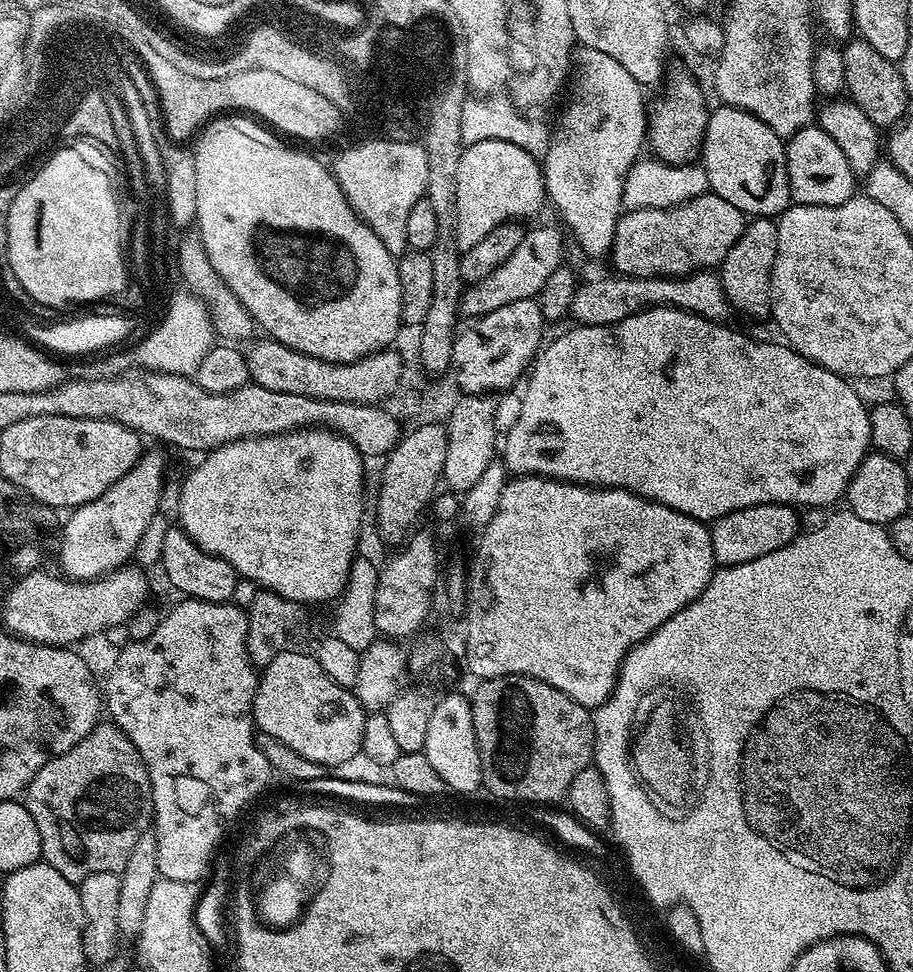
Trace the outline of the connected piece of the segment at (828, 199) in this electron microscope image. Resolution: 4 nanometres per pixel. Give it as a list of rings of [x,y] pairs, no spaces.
[[[818,126],[798,130],[786,144],[788,153],[788,181],[792,187],[792,199],[797,204],[814,206],[838,206],[854,195],[858,188],[857,177],[852,175],[846,154],[830,134]]]

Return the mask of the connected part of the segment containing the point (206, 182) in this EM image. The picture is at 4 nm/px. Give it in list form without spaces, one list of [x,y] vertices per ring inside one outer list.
[[[224,126],[208,133],[204,138],[196,142],[194,149],[197,168],[197,200],[194,215],[194,224],[200,227],[199,243],[208,255],[213,270],[220,275],[221,282],[242,302],[242,306],[257,325],[265,328],[267,335],[278,343],[302,352],[305,356],[313,356],[320,361],[328,361],[331,364],[350,364],[372,353],[387,349],[397,339],[402,321],[402,292],[400,286],[400,265],[397,257],[382,246],[382,242],[370,230],[356,211],[352,209],[344,192],[336,182],[335,175],[328,172],[312,156],[304,152],[295,152],[284,144],[267,144],[264,140],[258,140],[246,132],[232,126]]]

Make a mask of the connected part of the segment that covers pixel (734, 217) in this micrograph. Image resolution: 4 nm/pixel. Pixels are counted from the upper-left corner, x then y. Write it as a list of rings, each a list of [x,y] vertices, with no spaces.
[[[711,194],[695,196],[685,204],[673,208],[643,208],[633,212],[625,211],[616,223],[610,260],[616,263],[615,271],[626,276],[691,276],[694,272],[716,270],[723,265],[728,251],[744,233],[744,213],[730,206],[726,198]]]

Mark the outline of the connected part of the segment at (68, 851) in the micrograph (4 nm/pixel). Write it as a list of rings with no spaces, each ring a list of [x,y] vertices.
[[[111,722],[97,723],[82,742],[47,760],[28,783],[27,796],[28,813],[38,826],[43,863],[73,882],[90,874],[119,874],[134,842],[149,831],[153,819],[148,768],[134,742]]]

